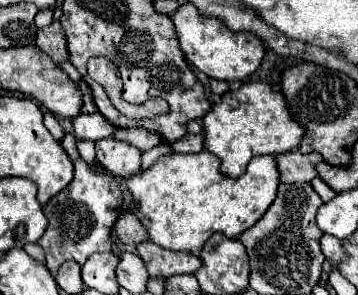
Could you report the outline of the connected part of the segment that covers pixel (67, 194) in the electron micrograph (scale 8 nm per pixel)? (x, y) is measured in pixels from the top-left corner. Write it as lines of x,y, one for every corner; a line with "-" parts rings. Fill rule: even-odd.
66,133
60,143
68,153
70,161
74,163
74,179
44,207
44,215
48,217
48,227
38,243
46,251
46,267
52,273
56,273
64,261
76,261
84,265
84,261
92,253
112,251
112,225
116,223
116,217
120,215
124,205
116,177
106,173
104,169
92,171
90,165
80,157
74,135

